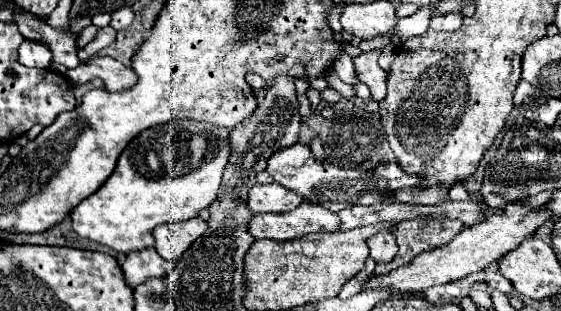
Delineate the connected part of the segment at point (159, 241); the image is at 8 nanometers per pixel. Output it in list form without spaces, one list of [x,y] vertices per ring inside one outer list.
[[[200,217],[180,223],[164,223],[154,229],[154,247],[166,261],[174,263],[206,231],[206,227],[208,225]]]

